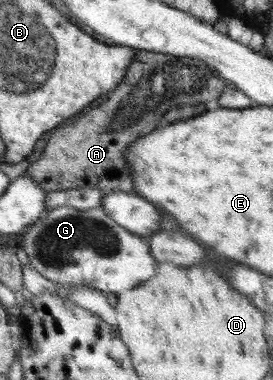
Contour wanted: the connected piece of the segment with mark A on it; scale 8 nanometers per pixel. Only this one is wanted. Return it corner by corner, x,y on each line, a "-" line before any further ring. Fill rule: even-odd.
138,50
123,82
114,91
107,93
108,99
96,108
92,108
90,112
86,112
70,126
52,132
43,154
22,175
32,177
47,194
86,186
100,188
104,192
117,191
120,182
134,180
131,168
128,168
128,148
140,138
146,137
152,129
158,128
161,125
162,115
168,108
182,104
214,105
227,86
228,82
222,76
218,76
216,68
209,64
190,62
174,55

